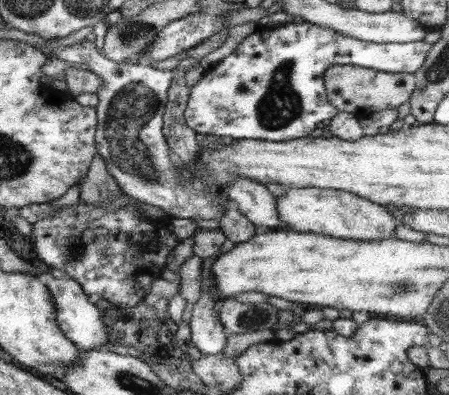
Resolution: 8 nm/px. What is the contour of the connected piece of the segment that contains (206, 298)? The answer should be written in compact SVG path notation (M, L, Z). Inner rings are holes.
M202 289L200 298L192 306L189 342L194 343L194 346L204 355L216 355L226 347L228 332L218 319L215 309L217 304L212 290Z

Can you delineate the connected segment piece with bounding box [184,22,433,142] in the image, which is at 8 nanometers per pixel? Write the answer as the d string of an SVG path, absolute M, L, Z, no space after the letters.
M310 22L259 27L230 56L218 63L209 74L190 90L184 118L198 136L213 134L225 139L250 139L284 142L310 136L320 122L333 119L339 110L327 100L324 74L332 65L354 65L386 73L415 74L426 61L433 44L425 40L405 44L363 42L343 36L331 28Z

